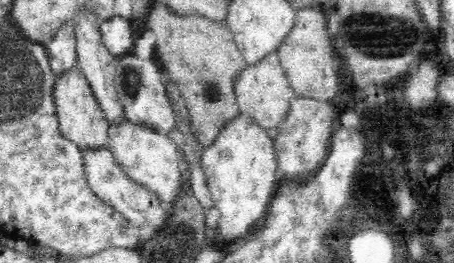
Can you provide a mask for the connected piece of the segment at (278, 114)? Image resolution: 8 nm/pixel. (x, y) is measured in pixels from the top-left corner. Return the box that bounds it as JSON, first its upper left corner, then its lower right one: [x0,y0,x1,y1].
[235,52,297,134]

